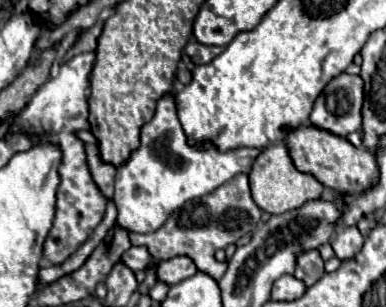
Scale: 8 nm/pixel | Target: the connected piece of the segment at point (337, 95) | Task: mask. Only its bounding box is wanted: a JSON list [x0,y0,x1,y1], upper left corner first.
[309,72,361,138]

